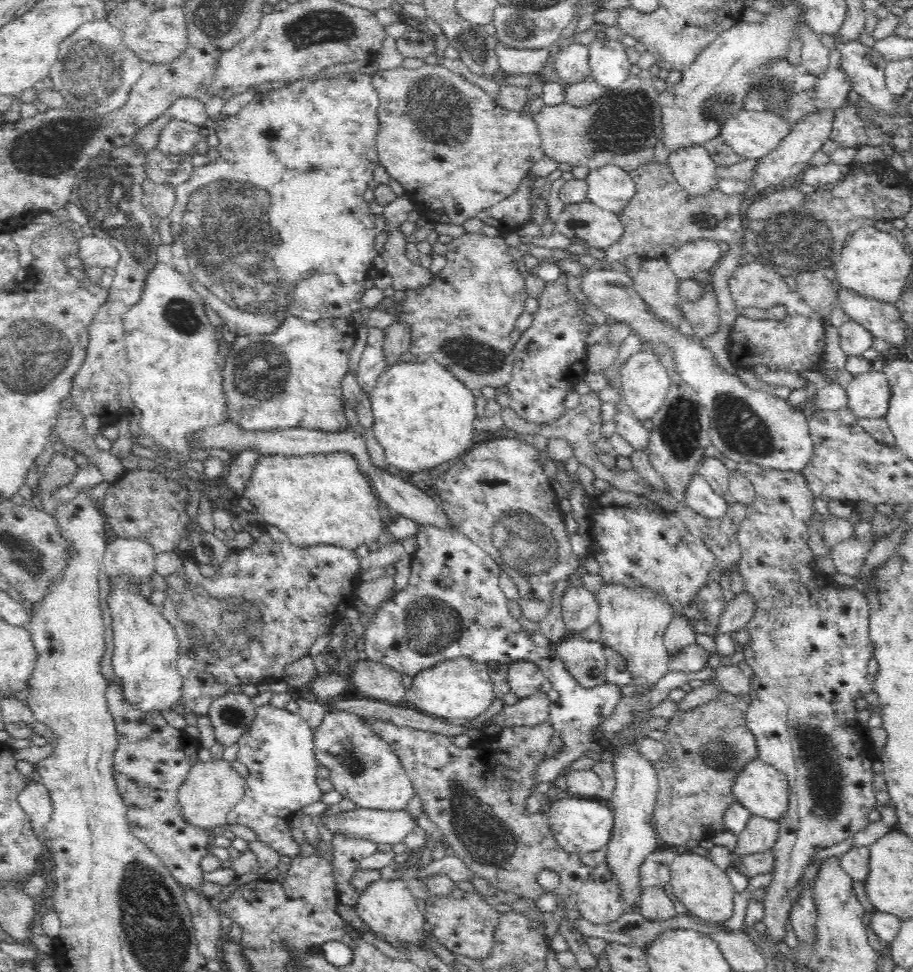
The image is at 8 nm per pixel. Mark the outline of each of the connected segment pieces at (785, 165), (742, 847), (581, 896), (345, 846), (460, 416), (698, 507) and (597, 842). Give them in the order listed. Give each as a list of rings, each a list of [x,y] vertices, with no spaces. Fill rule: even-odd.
[[[827,108],[811,112],[804,116],[802,120],[792,129],[792,132],[782,140],[780,146],[768,156],[758,159],[752,174],[753,178],[747,182],[755,191],[761,193],[768,187],[779,188],[782,184],[798,174],[809,166],[808,162],[812,155],[821,150],[822,145],[830,138],[833,129],[833,123],[836,117],[836,109]]]
[[[753,815],[744,831],[737,836],[738,842],[732,853],[731,866],[740,873],[739,864],[744,856],[772,849],[779,840],[779,831],[780,826],[777,821]]]
[[[609,864],[596,866],[579,890],[574,908],[580,912],[582,918],[596,924],[618,920],[626,913],[620,883]]]
[[[340,835],[334,836],[331,845],[335,851],[332,868],[339,902],[355,909],[360,896],[351,887],[352,876],[357,871],[360,860],[377,852],[377,845],[363,839],[344,839]]]
[[[398,362],[389,366],[371,395],[372,433],[386,448],[390,466],[403,474],[434,468],[470,448],[477,428],[476,396],[438,362]]]
[[[697,473],[690,479],[685,503],[695,512],[711,519],[720,518],[729,505],[711,489],[709,482]]]
[[[567,795],[556,801],[548,813],[549,826],[561,849],[571,853],[586,854],[606,849],[613,834],[612,809],[598,801],[580,796]]]

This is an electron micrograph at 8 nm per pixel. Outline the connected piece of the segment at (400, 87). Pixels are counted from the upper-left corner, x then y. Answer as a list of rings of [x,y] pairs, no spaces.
[[[442,62],[439,64],[424,64],[420,68],[404,68],[398,66],[391,70],[378,70],[371,76],[373,85],[379,98],[379,107],[377,117],[379,128],[375,134],[375,145],[379,156],[379,164],[382,165],[386,172],[391,176],[392,182],[398,182],[405,189],[406,196],[415,204],[417,213],[430,223],[436,224],[456,224],[460,226],[468,222],[470,218],[477,216],[479,212],[486,210],[495,202],[502,200],[506,195],[510,195],[519,185],[521,178],[527,170],[530,170],[538,160],[540,160],[546,151],[542,145],[540,129],[535,122],[532,111],[521,111],[506,109],[495,102],[495,98],[487,95],[480,87],[460,74],[454,73],[446,68]]]

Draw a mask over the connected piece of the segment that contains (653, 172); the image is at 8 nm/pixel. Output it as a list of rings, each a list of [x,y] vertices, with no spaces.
[[[648,161],[642,164],[642,166],[638,166],[636,170],[628,173],[634,179],[636,194],[626,204],[626,208],[618,213],[620,220],[624,223],[625,231],[617,243],[614,243],[608,250],[605,250],[608,262],[626,264],[624,260],[628,256],[634,255],[648,259],[666,258],[679,246],[682,246],[682,243],[701,238],[710,238],[718,242],[724,241],[728,244],[742,240],[745,231],[740,214],[740,204],[744,200],[742,194],[724,194],[718,187],[718,184],[707,193],[702,193],[701,195],[688,193],[676,180],[668,162]]]

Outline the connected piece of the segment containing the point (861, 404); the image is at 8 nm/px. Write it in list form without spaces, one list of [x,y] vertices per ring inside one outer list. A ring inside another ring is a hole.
[[[880,370],[854,376],[845,389],[849,408],[858,418],[885,418],[892,397],[892,388],[886,374]]]

